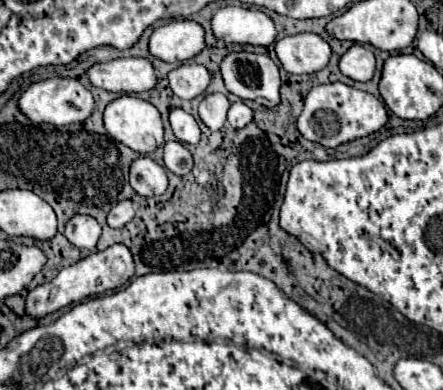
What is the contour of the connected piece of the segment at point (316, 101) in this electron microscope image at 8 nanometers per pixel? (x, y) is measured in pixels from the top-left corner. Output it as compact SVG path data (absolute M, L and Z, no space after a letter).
M327 83L327 85L315 85L305 97L305 107L297 119L297 129L305 139L319 143L327 149L335 149L341 143L379 131L385 123L387 123L387 109L383 101L345 83Z

